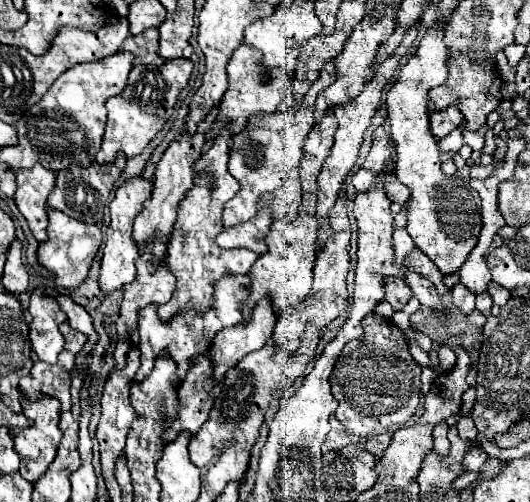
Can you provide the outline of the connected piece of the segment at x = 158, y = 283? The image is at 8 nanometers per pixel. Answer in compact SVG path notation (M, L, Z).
M145 250L137 262L137 278L127 284L123 290L125 290L125 298L123 298L123 304L121 304L121 316L119 316L119 322L117 322L117 334L119 334L119 342L115 352L113 352L113 358L115 358L115 368L121 370L125 366L125 358L127 358L127 352L133 348L133 344L137 344L137 322L139 322L139 310L143 310L143 306L149 306L149 304L155 304L155 306L163 306L171 300L171 294L175 290L175 278L173 274L165 268L165 264L161 264L161 268L151 274L151 250Z

